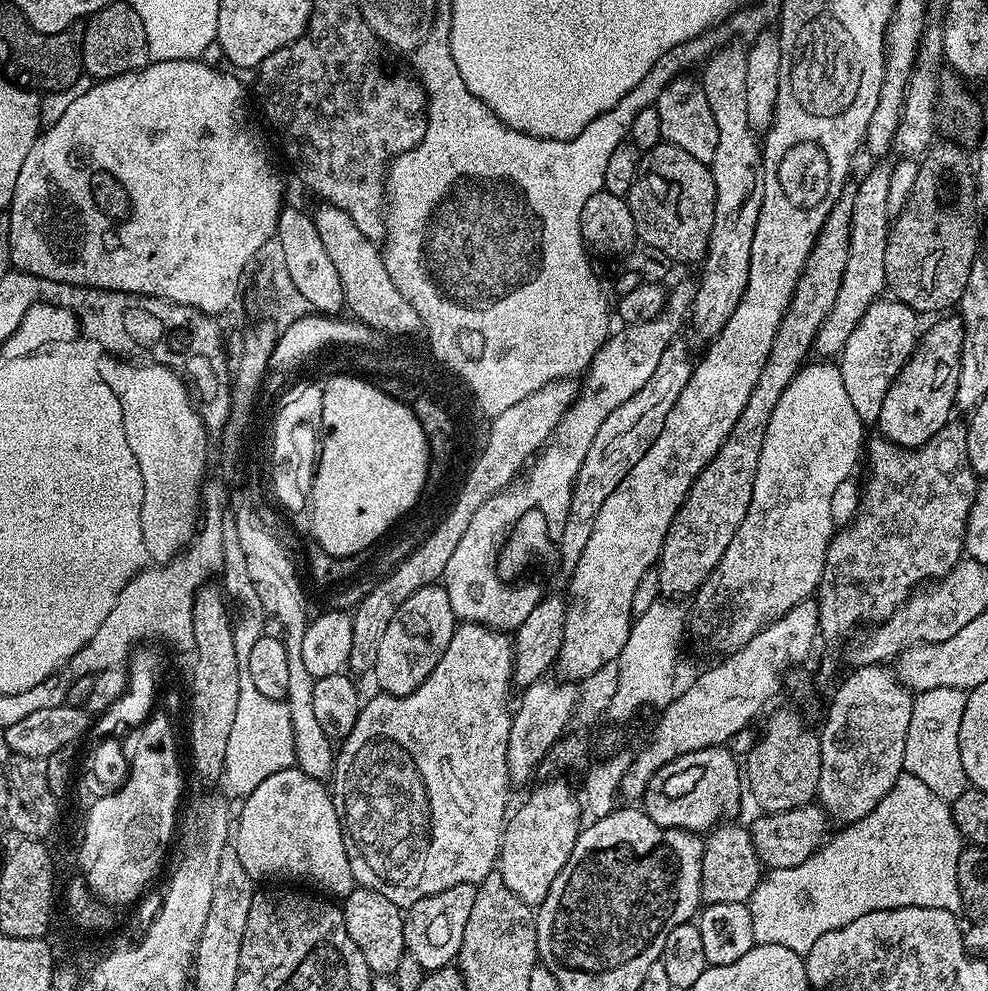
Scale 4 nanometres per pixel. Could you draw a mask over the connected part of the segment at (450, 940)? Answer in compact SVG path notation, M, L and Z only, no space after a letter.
M476 885L450 886L445 892L422 898L407 909L404 918L404 946L407 955L418 958L426 970L447 968L459 957L462 934L474 907Z

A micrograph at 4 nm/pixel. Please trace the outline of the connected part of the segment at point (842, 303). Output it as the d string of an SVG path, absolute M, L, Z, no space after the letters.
M868 192L860 193L860 204L852 207L852 225L850 226L850 244L848 257L838 286L838 296L828 316L822 322L816 334L815 351L820 351L824 358L832 358L844 351L844 343L854 334L862 314L866 314L868 307L881 299L885 291L884 263L886 262L886 242L890 227L890 215L887 208L880 208L880 200L872 204L872 196Z

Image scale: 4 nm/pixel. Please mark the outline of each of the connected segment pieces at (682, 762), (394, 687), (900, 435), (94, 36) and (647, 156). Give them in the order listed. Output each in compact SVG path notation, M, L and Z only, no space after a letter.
M724 746L694 750L659 768L644 791L642 811L659 828L683 828L693 834L711 830L735 817L732 815L740 808L742 768L728 750Z
M439 583L426 586L402 606L398 606L398 614L386 626L386 634L382 634L382 642L378 642L378 662L374 669L374 677L380 683L379 691L389 696L408 696L438 666L438 658L446 654L446 646L450 646L450 638L455 634L458 621L450 606L450 598Z
M948 314L937 320L940 321L930 325L925 332L923 329L912 357L904 363L886 394L880 397L879 435L905 450L920 448L927 440L934 438L938 430L950 423L951 416L948 415L954 412L964 345L964 321L956 314Z
M114 2L98 10L93 16L87 17L84 26L80 42L82 62L84 72L92 75L93 81L109 80L127 72L139 72L150 63L146 30L142 30L142 20L126 2Z
M661 142L641 155L636 177L626 199L634 222L636 238L641 245L660 250L668 256L669 261L676 263L677 260L680 264L692 264L695 260L697 263L707 256L716 201L716 190L709 165L690 158L690 154L686 154L686 150L678 150L678 146Z

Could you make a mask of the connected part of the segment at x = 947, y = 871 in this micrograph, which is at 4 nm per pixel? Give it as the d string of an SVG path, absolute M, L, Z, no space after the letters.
M901 774L894 782L894 786L890 786L886 798L882 798L882 802L878 802L878 806L874 806L874 810L870 814L866 814L860 820L855 820L853 824L843 825L839 831L840 833L833 840L831 837L815 854L806 858L806 862L802 862L802 866L774 868L767 874L761 875L754 894L746 902L750 910L750 922L754 922L756 944L777 944L786 946L795 952L807 954L810 946L814 946L814 942L818 942L818 938L822 938L822 934L826 934L830 930L838 930L842 926L854 922L854 918L862 918L862 914L890 910L891 908L909 908L910 906L937 908L954 913L961 911L960 895L958 894L958 858L962 847L962 837L954 826L949 801L938 798L938 794L934 794L934 790L930 790L930 786L926 786L926 782L907 774Z

